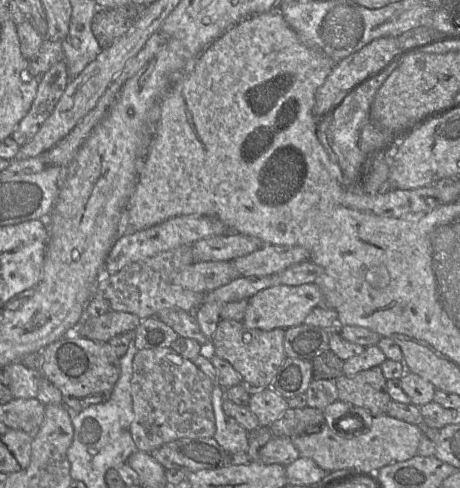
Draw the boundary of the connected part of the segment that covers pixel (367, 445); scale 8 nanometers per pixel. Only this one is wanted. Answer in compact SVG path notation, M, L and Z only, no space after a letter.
M384 414L384 415L375 416L373 418L371 426L368 428L368 430L361 430L361 422L360 422L360 429L357 429L356 432L339 432L336 430L336 425L335 425L335 429L331 429L330 427L328 427L325 424L325 422L323 422L319 428L315 429L315 431L307 431L306 433L300 434L299 436L287 437L287 438L291 439L293 445L298 450L300 457L307 457L307 458L312 459L325 472L332 472L332 471L338 471L338 470L343 470L343 471L365 470L365 471L376 472L384 466L387 466L387 465L393 464L393 463L403 462L403 461L409 460L412 457L414 457L415 455L417 455L418 445L420 442L420 434L421 434L421 429L419 426L411 425L409 423L402 421L402 420L392 418L392 417L388 416L387 414Z

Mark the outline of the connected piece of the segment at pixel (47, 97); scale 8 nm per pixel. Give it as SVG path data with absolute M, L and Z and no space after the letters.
M65 61L56 63L39 78L37 93L31 108L11 135L20 146L31 141L51 115L69 80Z

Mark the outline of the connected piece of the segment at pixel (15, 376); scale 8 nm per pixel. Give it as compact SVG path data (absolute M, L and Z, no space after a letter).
M19 361L8 364L3 368L7 373L10 383L8 388L13 398L36 398L42 373L36 369L29 369Z

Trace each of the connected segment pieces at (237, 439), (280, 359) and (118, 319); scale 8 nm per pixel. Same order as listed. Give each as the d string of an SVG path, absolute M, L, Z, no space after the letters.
M214 382L211 400L215 417L215 433L213 438L226 453L247 453L248 432L234 418L225 414L222 403L225 389Z
M223 320L210 339L210 352L228 361L241 375L242 381L251 390L271 387L271 384L287 357L284 351L284 328L270 331L248 328L242 321Z
M110 310L98 317L85 316L75 333L107 343L114 336L135 331L141 322L142 320L135 314Z

